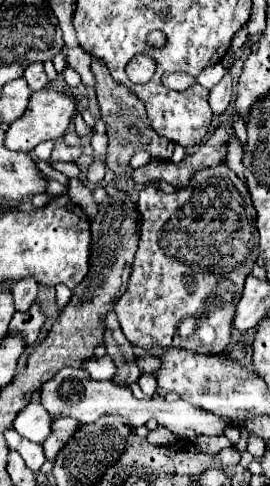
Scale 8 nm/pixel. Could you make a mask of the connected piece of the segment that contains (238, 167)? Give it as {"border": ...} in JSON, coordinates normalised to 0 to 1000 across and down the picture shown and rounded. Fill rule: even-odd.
{"border":[[[859,282],[852,302],[844,302],[844,323],[837,323],[837,340],[889,364],[889,372],[904,372],[904,340],[896,340],[896,302],[881,294],[874,282]]]}

